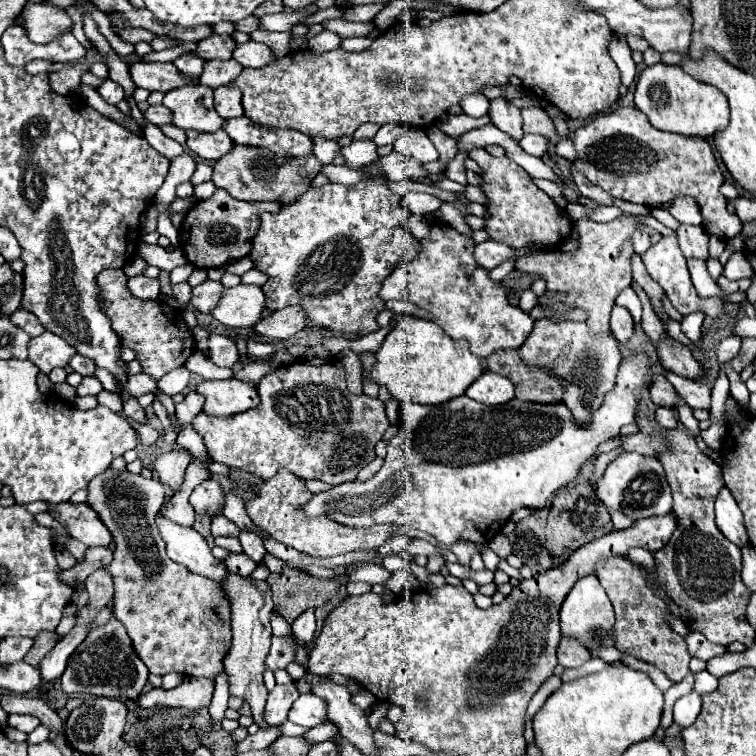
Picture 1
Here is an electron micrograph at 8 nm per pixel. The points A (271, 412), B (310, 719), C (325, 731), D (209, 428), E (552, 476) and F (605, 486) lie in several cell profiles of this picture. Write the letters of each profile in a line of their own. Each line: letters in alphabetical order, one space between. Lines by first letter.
A D
B
C
E
F

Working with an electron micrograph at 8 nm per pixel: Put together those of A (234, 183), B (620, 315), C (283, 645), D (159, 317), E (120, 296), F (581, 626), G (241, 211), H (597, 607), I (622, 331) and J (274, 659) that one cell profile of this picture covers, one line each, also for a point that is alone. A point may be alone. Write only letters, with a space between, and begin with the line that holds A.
A
B I
C J
D E
F H
G

